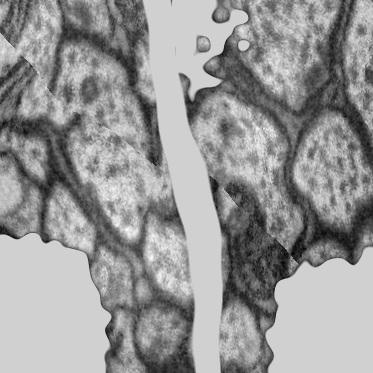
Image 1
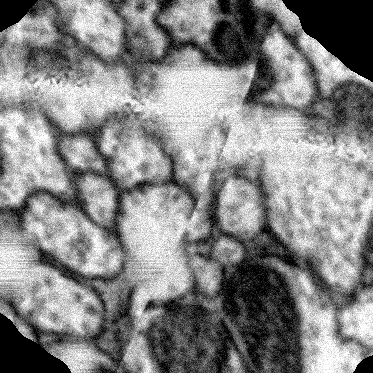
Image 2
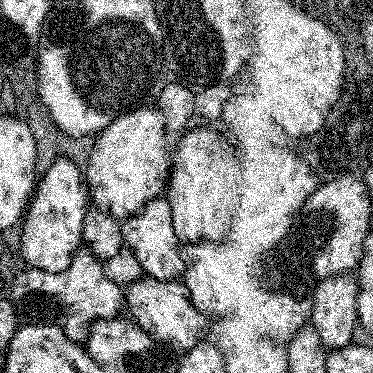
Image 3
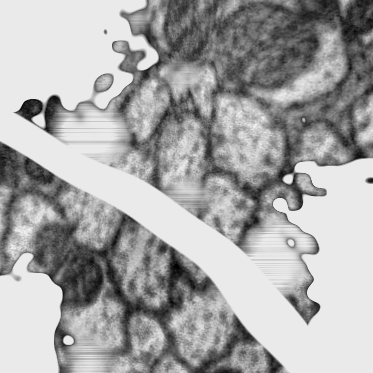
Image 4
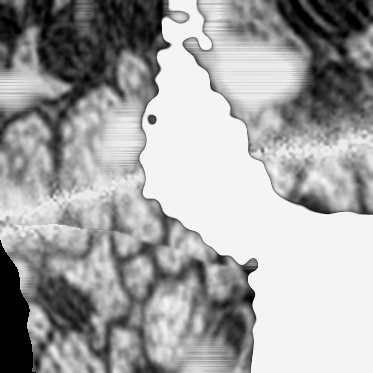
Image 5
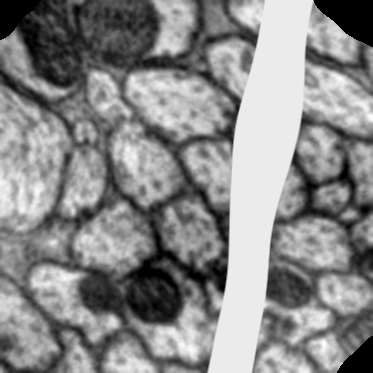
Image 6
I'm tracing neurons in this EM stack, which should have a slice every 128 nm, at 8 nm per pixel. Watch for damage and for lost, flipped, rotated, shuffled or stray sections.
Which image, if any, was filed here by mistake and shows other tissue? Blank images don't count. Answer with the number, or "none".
1

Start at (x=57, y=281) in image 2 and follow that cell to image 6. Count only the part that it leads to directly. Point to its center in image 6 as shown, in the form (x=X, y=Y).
(x=322, y=27)

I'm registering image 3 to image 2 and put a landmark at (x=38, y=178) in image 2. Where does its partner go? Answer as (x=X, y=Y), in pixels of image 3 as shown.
(x=77, y=276)

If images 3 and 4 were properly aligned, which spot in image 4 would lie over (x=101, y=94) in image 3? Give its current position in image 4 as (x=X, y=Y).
(x=271, y=76)

